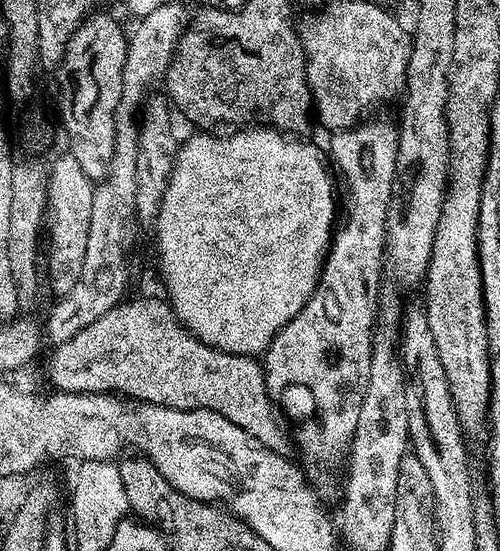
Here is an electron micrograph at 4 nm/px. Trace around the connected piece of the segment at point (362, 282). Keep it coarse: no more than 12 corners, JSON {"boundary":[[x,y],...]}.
{"boundary":[[394,124],[330,134],[351,188],[319,285],[261,357],[307,480],[348,460],[397,188]]}

